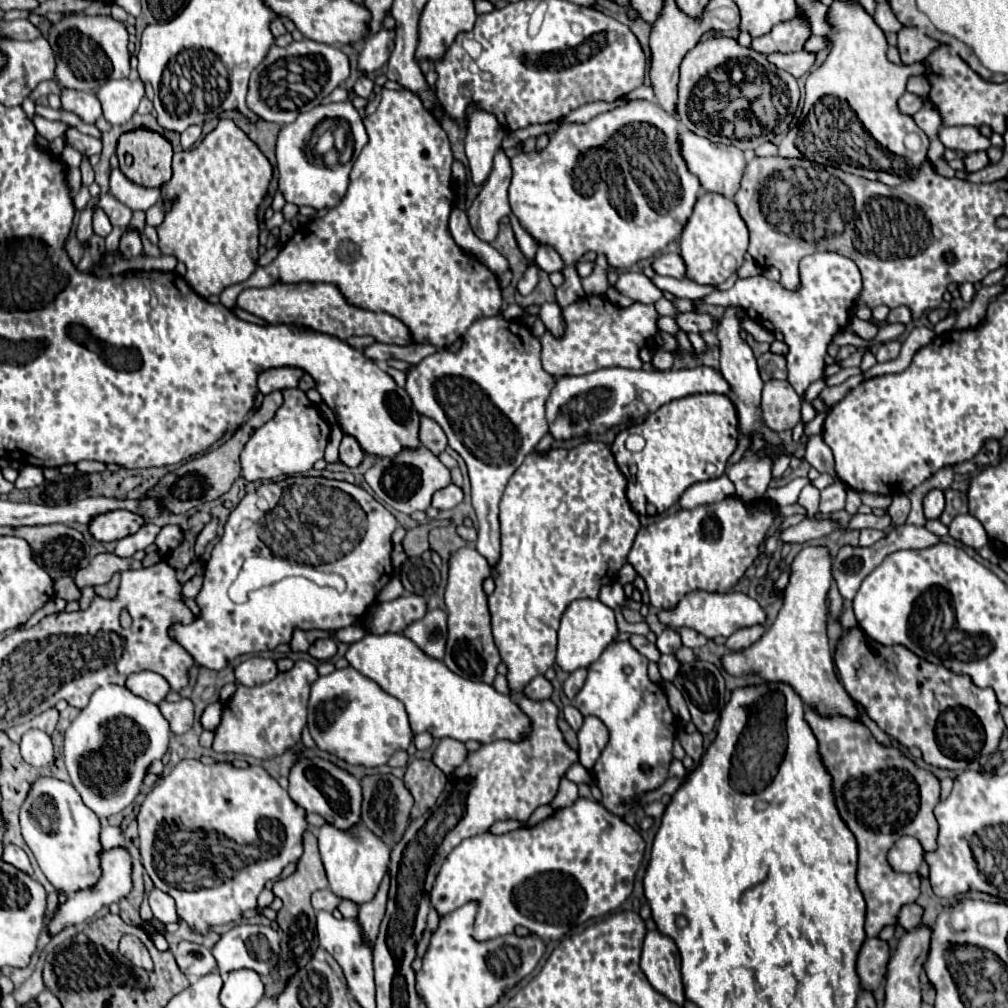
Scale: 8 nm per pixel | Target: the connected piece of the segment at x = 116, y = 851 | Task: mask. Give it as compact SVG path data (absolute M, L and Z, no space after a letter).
M113 848L113 850L105 852L105 854L101 854L101 876L99 876L97 884L89 886L87 890L73 892L73 894L69 894L69 898L65 902L57 904L55 914L47 922L49 934L55 936L55 934L63 932L69 926L77 926L81 922L89 922L91 918L97 916L101 906L109 906L113 902L119 902L129 892L131 892L131 856L127 854L125 848Z

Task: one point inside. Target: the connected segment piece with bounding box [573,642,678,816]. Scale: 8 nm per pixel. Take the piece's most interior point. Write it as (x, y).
(618, 690)

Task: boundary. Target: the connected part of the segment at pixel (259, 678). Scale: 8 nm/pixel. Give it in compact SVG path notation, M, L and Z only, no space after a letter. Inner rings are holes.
M253 656L235 668L237 682L243 686L259 686L277 676L277 664L271 658Z

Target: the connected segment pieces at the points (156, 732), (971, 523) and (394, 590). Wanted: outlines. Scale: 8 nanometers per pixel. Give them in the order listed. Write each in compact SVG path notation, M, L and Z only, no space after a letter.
M103 686L91 696L91 702L79 712L79 716L71 722L71 726L65 732L63 756L71 784L101 822L105 822L113 814L119 814L137 798L147 768L153 760L163 758L163 754L167 752L169 736L169 722L163 718L159 706L143 698L135 698L125 686Z
M971 514L955 516L949 524L949 536L975 550L981 550L989 542L983 526Z
M393 578L393 580L379 592L377 600L381 600L381 602L385 602L385 600L395 600L395 598L399 598L401 594L403 594L401 580L399 580L399 578Z

